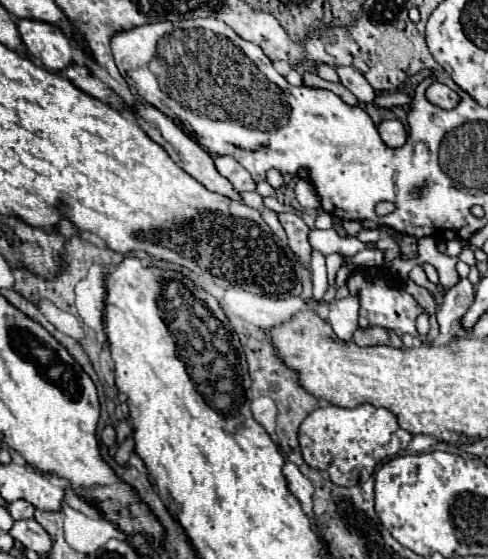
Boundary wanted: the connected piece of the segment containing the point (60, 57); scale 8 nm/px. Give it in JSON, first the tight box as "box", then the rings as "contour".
{"box":[18,21,72,71],"contour":[[[18,21],[18,31],[20,31],[20,37],[22,37],[28,53],[32,57],[40,59],[44,67],[48,67],[52,71],[60,71],[72,63],[72,49],[60,27],[48,25],[46,21]]]}

